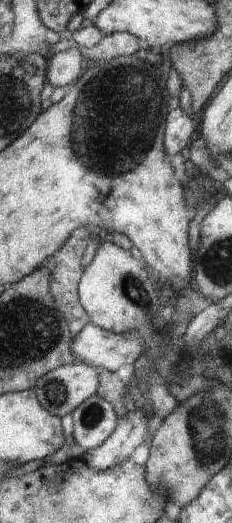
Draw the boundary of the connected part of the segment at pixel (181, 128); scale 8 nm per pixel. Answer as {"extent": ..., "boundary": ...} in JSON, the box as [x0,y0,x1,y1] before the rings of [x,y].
{"extent":[164,108,198,157],"boundary":[[[181,108],[171,111],[167,119],[167,135],[164,138],[164,147],[171,157],[184,151],[198,134],[196,124]]]}

